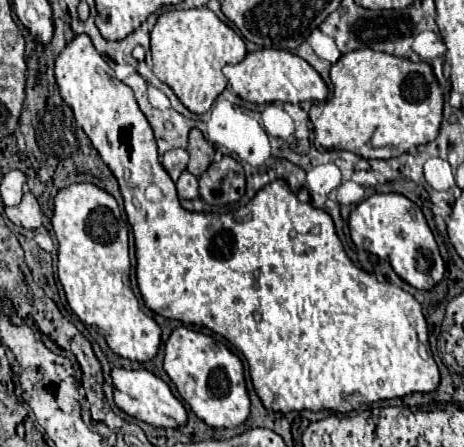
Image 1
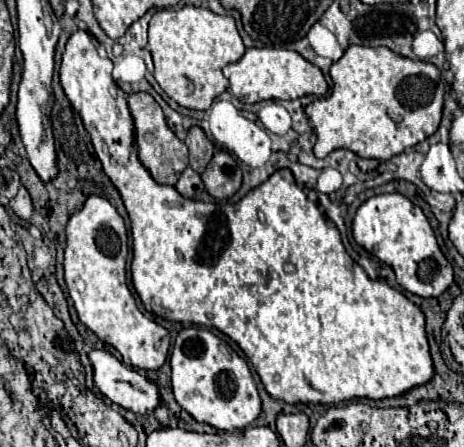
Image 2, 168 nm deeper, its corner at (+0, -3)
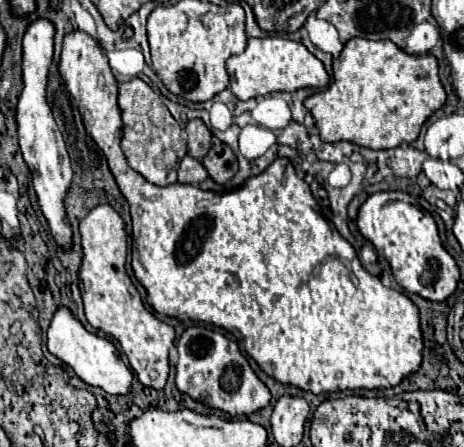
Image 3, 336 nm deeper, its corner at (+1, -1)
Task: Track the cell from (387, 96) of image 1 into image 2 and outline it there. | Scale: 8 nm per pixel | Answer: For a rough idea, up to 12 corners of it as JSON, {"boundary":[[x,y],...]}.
{"boundary":[[351,45],[305,109],[319,159],[387,161],[439,129],[439,69]]}

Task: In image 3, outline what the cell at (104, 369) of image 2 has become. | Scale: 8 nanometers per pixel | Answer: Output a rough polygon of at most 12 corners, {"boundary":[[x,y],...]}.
{"boundary":[[64,305],[48,351],[84,383],[128,395],[132,373],[116,345],[90,333]]}

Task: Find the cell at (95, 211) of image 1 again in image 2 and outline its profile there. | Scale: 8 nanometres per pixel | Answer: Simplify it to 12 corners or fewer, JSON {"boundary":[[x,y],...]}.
{"boundary":[[89,195],[67,221],[79,321],[125,365],[159,369],[165,327],[127,287],[127,227]]}

